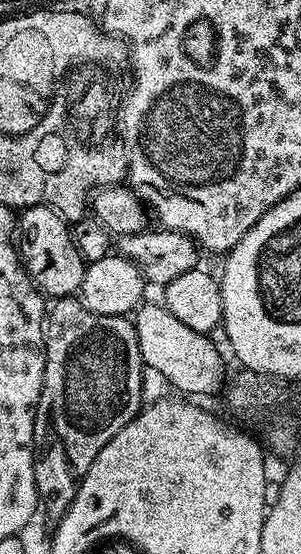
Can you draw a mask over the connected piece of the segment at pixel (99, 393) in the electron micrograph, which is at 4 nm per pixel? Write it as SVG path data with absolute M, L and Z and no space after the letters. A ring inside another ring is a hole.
M79 297L57 298L46 314L44 332L44 379L36 405L34 420L34 480L39 501L48 509L52 520L58 520L74 504L80 481L90 472L90 464L110 444L118 432L142 409L140 389L144 386L146 367L140 349L136 327L124 316L102 316L90 312Z

